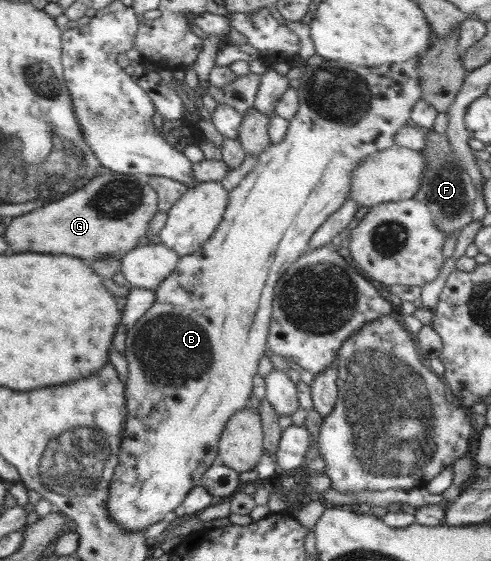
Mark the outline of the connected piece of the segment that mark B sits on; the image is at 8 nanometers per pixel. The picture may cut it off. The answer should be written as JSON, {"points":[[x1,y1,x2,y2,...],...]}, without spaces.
{"points":[[421,56,409,58,404,62,394,62,394,64,384,64,384,66,352,66,346,62,326,62,320,65,306,65,303,69,303,76,299,78,300,85,296,88,299,98,299,108,292,120,288,121,288,130,282,142,271,143,269,147,257,156,255,168,248,172,232,191,229,192,229,200,226,205,224,216,220,224,216,227,214,234,204,242,200,250,194,254,180,257,176,268,161,282,154,290,156,300,150,310,146,311,143,318,126,334,126,350,124,352,127,368,129,371,128,381,125,385,126,408,128,417,124,423,124,432,121,438,119,451,119,463,114,468,114,475,110,480,108,500,106,500,106,512,108,516,124,530,142,530,146,526,152,526,166,516,173,516,176,508,184,502,186,495,192,488,200,484,202,475,212,464,219,463,217,456,219,441,228,422,228,419,238,410,246,408,246,404,253,394,254,376,258,373,259,361,267,353,267,339,269,327,272,323,272,308,274,302,275,286,278,279,282,277,284,271,300,255,308,251,308,242,312,235,322,226,322,223,333,212,336,212,342,203,348,199,350,194,350,184,352,184,352,174,356,166,368,158,370,154,384,150,396,145,394,134,406,126,410,118,413,107,418,100,422,100,422,89,420,87,420,68]]}

